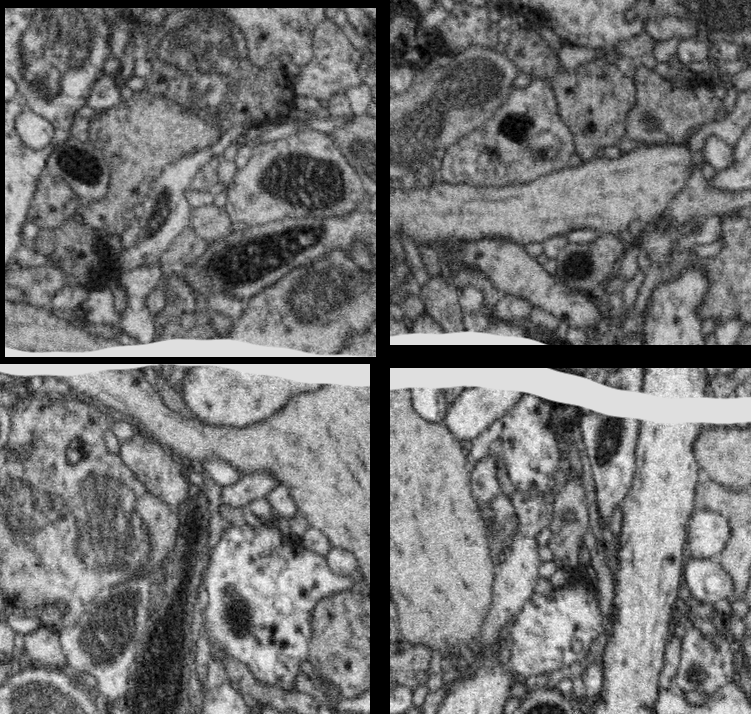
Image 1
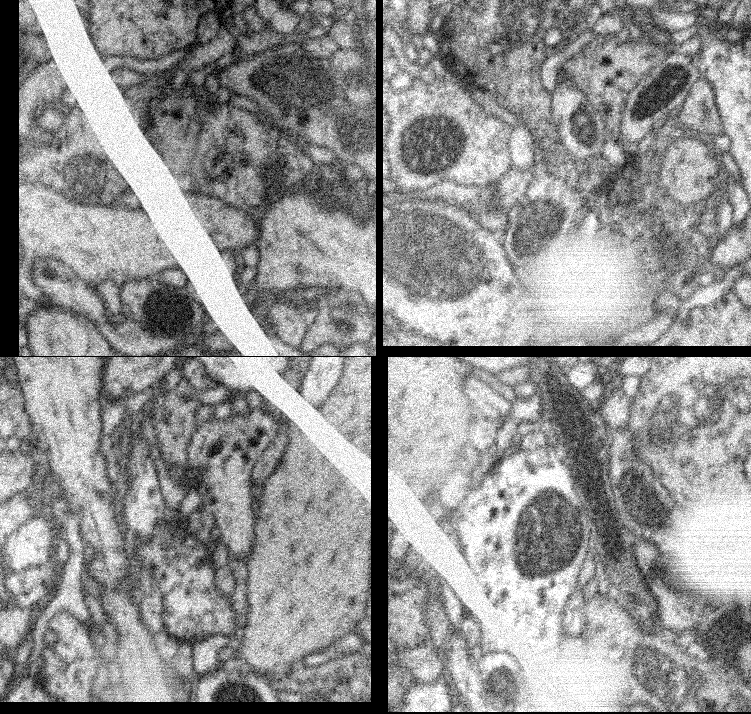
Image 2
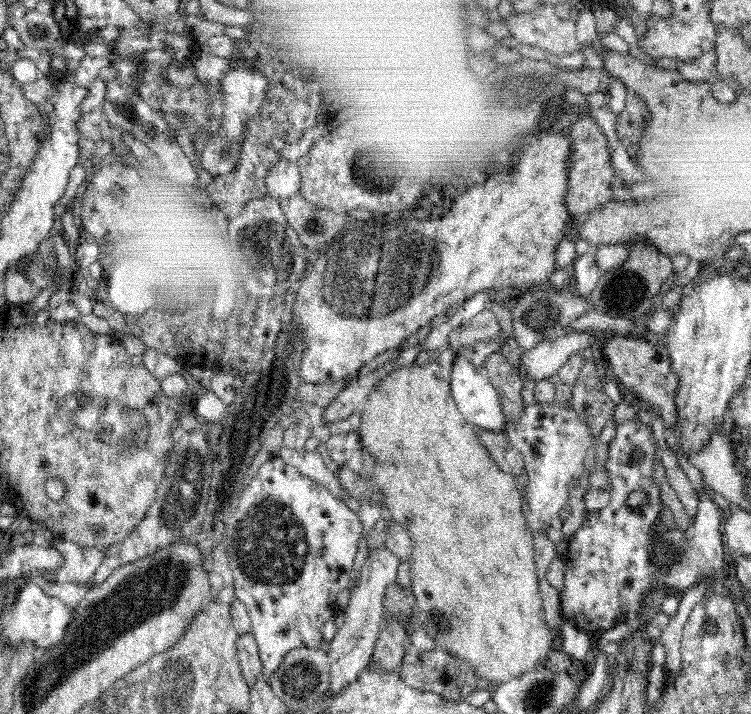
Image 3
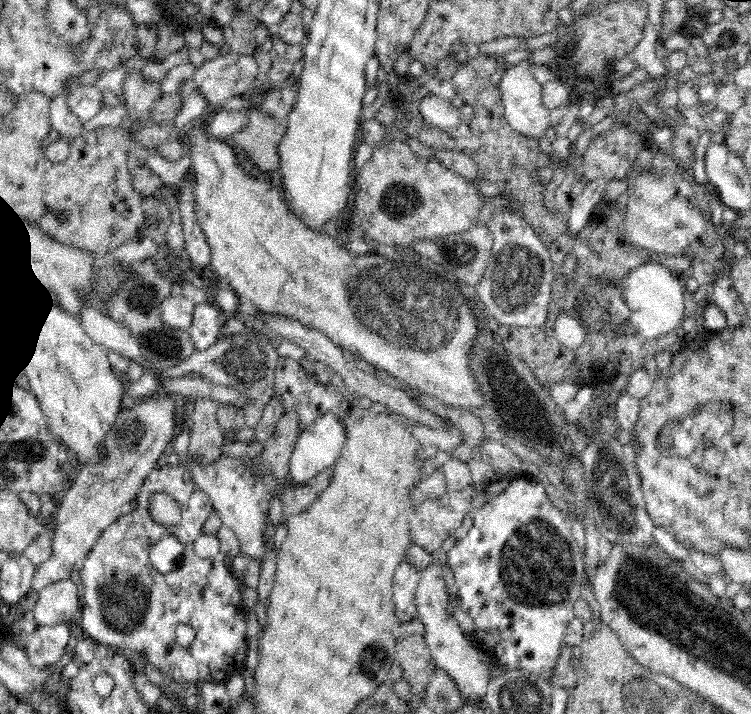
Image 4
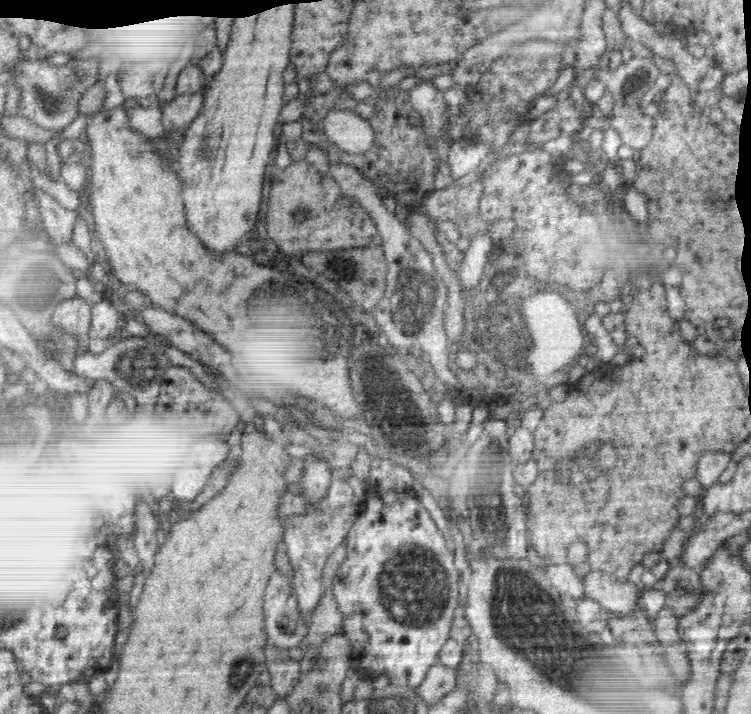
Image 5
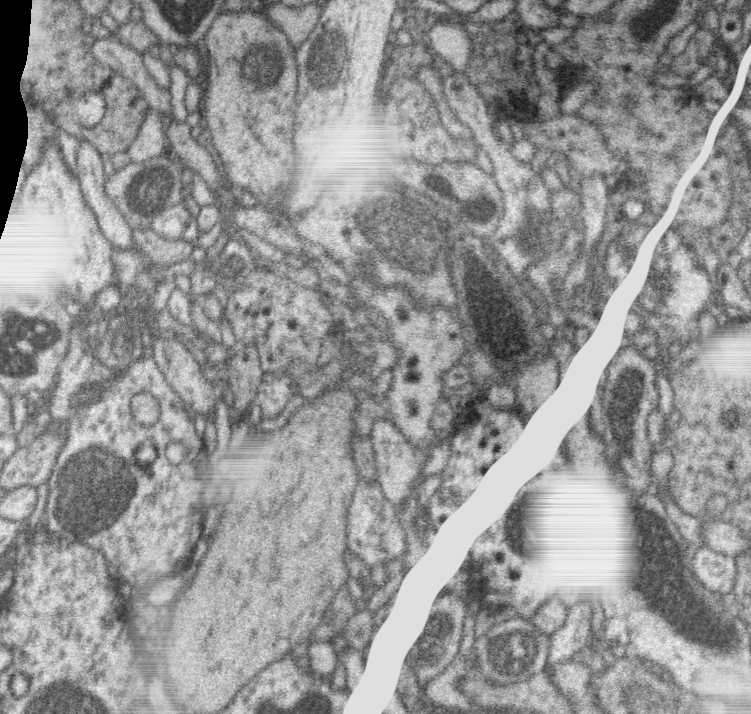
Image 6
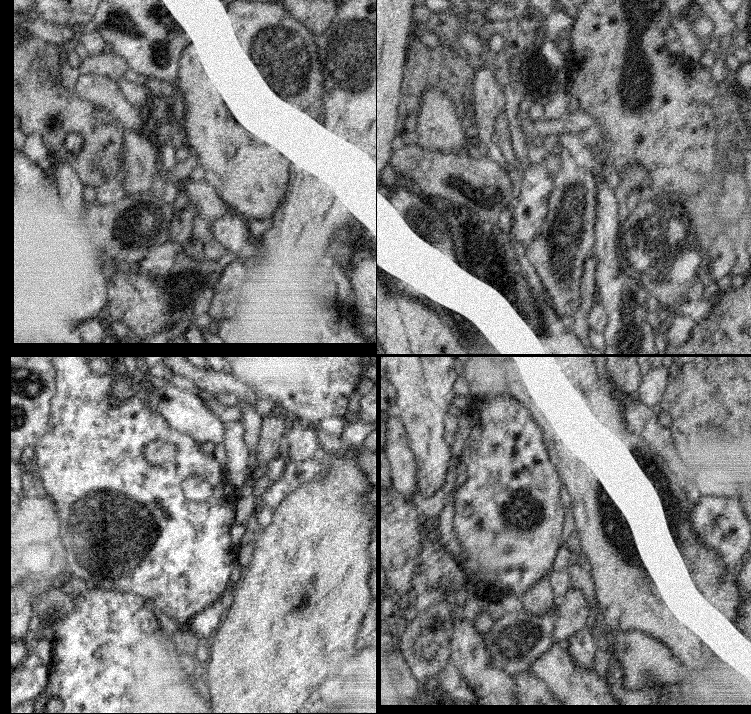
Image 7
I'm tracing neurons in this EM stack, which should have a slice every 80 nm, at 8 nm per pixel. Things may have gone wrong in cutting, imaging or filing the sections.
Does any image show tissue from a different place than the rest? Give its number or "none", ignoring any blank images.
none

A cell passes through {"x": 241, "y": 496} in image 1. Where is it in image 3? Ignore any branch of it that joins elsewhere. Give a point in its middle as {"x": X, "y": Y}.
{"x": 350, "y": 400}

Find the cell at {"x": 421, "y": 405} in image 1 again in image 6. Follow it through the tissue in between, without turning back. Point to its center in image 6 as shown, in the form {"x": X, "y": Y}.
{"x": 276, "y": 388}

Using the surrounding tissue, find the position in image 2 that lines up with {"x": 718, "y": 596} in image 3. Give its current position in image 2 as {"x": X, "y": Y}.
{"x": 58, "y": 611}

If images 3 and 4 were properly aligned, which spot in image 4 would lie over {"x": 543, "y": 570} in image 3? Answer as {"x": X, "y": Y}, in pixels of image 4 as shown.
{"x": 267, "y": 615}

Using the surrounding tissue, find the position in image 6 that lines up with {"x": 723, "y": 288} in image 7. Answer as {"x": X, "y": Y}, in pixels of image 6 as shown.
{"x": 731, "y": 323}

